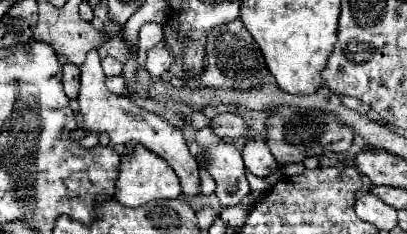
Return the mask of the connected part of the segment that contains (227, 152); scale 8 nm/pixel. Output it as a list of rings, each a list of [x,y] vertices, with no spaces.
[[[195,135],[197,145],[201,147],[201,167],[213,177],[217,183],[217,197],[221,207],[237,205],[243,197],[249,195],[249,183],[247,183],[247,169],[241,157],[241,151],[223,139],[201,139],[201,135]]]

